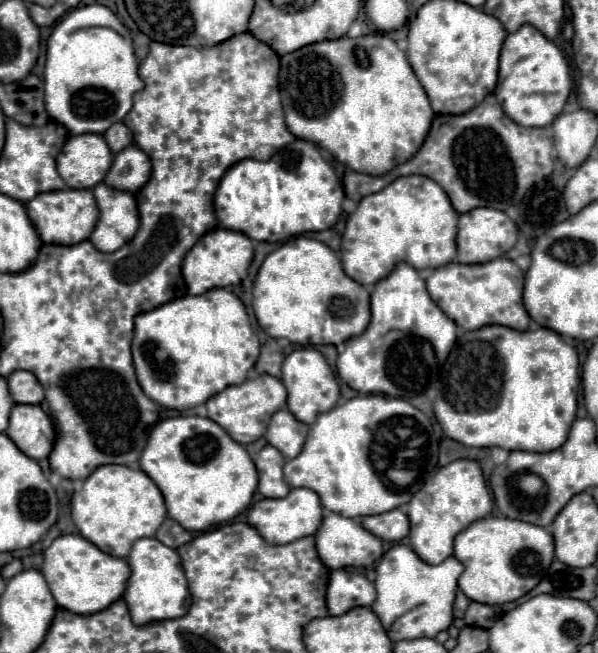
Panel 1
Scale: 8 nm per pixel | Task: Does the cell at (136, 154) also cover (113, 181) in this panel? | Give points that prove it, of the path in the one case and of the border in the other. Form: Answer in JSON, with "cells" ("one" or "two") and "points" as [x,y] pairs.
{"cells":"one","points":[[131,180]]}

